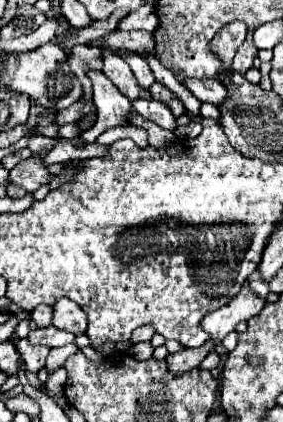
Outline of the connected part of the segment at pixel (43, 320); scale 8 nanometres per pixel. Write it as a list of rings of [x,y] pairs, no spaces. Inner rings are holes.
[[[38,305],[32,313],[30,319],[38,325],[38,327],[48,327],[52,321],[52,307],[50,305]]]

